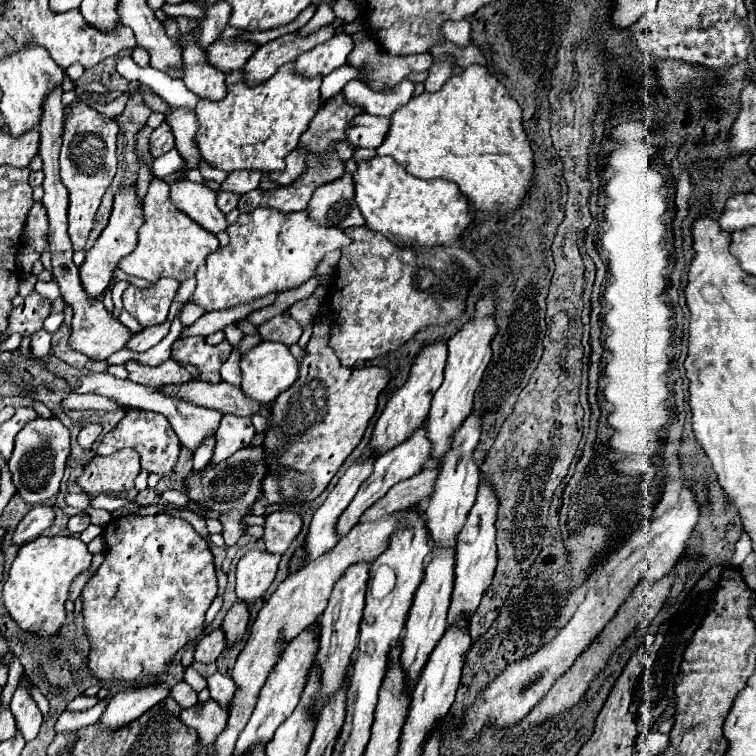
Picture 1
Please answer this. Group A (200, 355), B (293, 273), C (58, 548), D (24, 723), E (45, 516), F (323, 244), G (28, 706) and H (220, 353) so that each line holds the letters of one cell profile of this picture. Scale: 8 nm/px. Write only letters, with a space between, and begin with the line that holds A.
A H
B F
C
D G
E

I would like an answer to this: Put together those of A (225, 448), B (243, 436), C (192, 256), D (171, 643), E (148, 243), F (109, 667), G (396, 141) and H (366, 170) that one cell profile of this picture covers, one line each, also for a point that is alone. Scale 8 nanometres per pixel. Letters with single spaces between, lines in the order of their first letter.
A B
C E
D F
G
H

